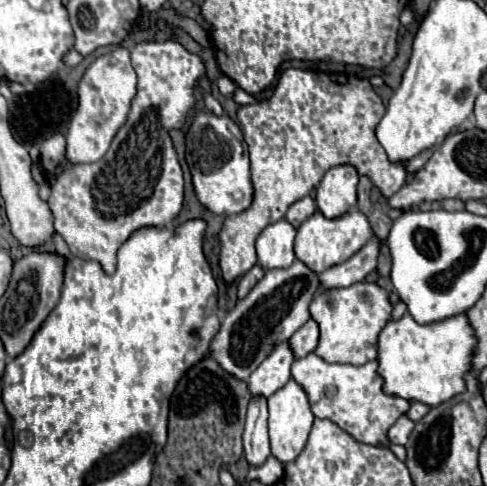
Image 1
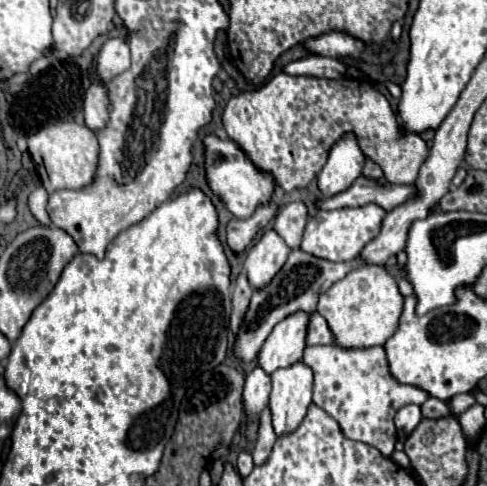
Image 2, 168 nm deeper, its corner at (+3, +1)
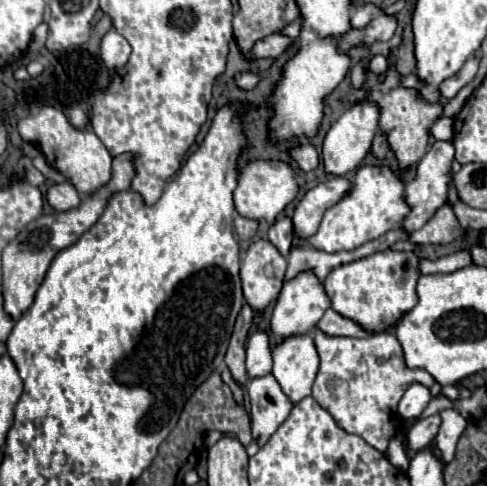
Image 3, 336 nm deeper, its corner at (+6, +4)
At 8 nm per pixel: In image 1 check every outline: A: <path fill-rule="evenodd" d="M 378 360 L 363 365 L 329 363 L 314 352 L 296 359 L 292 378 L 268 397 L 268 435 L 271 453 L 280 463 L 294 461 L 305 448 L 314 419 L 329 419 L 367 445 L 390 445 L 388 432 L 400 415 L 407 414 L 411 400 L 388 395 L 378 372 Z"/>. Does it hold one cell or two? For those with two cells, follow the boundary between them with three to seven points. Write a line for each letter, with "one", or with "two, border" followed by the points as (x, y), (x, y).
A: two, border (292, 377), (306, 393), (310, 410), (316, 417)

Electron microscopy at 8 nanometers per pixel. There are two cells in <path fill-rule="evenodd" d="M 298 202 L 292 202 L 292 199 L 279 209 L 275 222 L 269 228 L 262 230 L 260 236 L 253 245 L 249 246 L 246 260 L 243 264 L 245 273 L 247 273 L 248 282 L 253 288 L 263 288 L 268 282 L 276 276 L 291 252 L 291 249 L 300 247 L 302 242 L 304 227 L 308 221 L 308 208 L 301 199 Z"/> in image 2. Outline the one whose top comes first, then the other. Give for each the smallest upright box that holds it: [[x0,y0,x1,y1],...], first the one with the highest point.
[[271,199,308,249],[243,226,291,288]]

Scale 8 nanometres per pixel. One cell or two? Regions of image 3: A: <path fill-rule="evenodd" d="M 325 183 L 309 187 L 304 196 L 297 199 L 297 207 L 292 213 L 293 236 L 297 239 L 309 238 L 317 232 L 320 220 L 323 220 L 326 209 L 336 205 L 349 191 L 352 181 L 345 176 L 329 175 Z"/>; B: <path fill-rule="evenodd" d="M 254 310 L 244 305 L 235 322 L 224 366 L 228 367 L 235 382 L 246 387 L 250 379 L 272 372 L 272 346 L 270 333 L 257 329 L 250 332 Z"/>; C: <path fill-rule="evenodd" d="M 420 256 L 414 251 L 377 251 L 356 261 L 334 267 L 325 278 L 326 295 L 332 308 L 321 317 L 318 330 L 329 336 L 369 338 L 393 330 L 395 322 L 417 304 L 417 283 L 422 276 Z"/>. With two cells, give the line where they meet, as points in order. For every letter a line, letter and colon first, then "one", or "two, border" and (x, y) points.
A: one
B: two, border (250, 332), (244, 346), (245, 368), (250, 378)
C: two, border (332, 308), (345, 317), (351, 318), (364, 329), (374, 333)

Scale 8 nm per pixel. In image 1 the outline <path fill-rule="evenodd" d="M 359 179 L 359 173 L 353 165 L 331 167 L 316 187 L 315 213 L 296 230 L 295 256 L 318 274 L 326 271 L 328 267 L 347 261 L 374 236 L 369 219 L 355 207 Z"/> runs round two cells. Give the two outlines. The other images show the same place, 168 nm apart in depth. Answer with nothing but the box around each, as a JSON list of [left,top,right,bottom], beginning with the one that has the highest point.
[[316,165,359,219],[294,207,374,274]]

